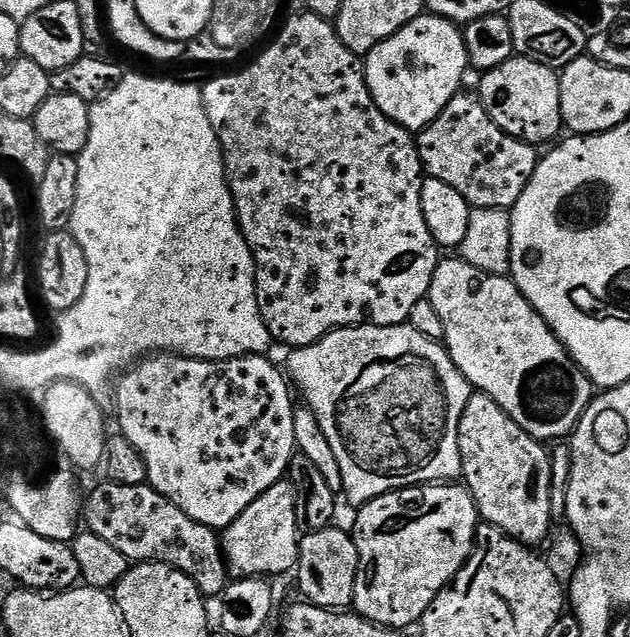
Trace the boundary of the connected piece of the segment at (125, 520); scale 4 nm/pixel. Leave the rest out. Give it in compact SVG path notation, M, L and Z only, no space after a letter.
M109 480L103 482L103 486L96 487L91 494L89 491L84 498L84 526L89 533L108 540L131 563L163 562L184 572L203 596L221 595L228 585L228 571L219 531L180 512L176 504L160 496L149 484L125 486Z

